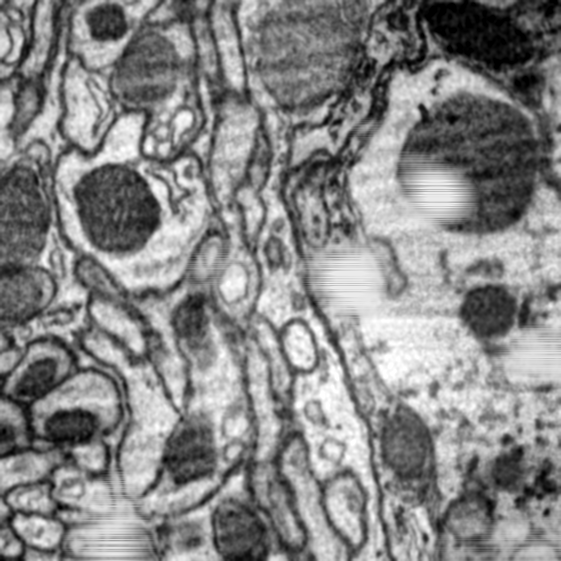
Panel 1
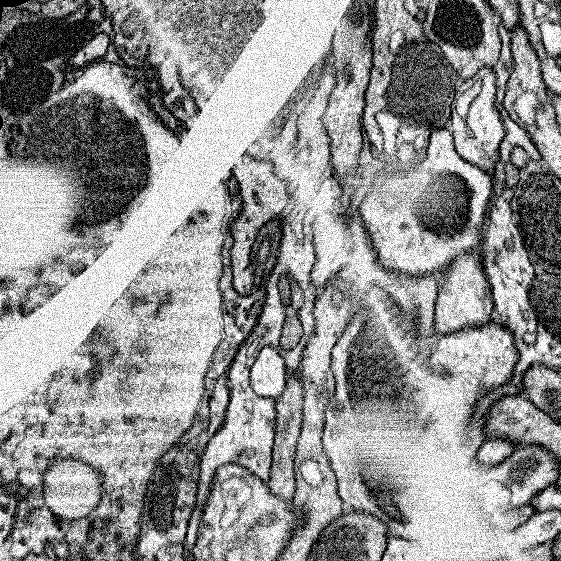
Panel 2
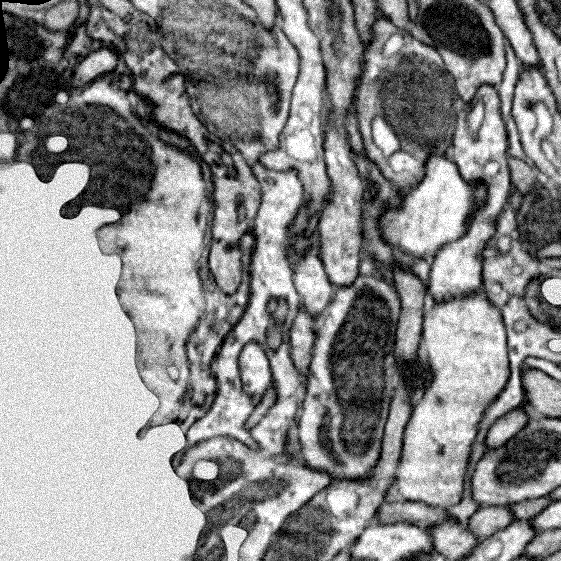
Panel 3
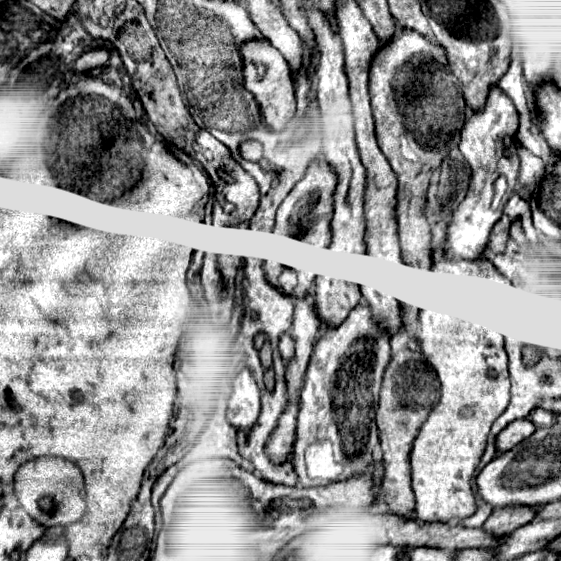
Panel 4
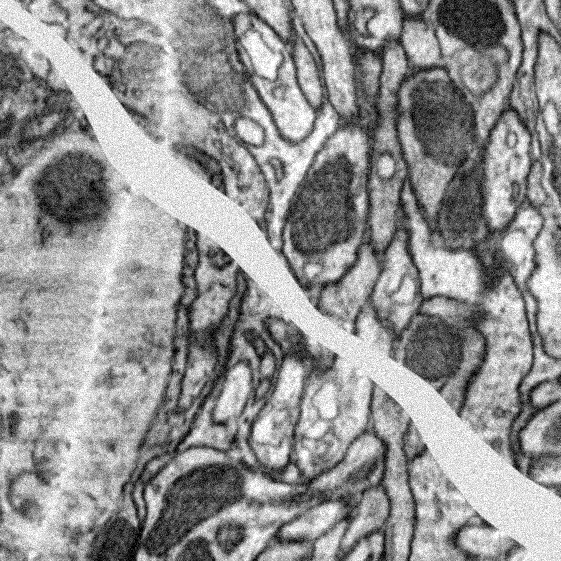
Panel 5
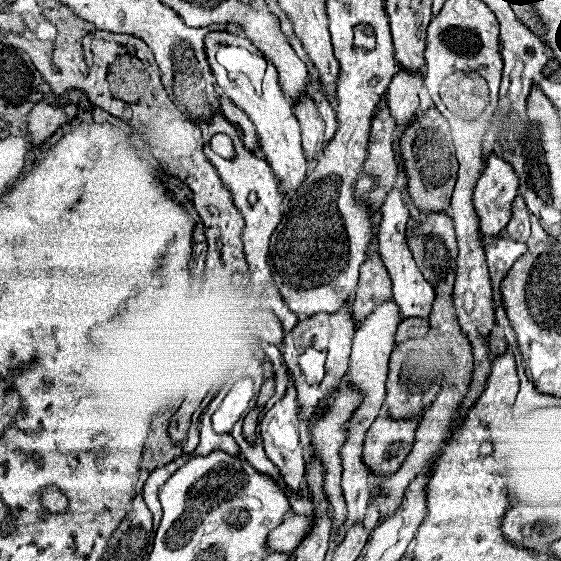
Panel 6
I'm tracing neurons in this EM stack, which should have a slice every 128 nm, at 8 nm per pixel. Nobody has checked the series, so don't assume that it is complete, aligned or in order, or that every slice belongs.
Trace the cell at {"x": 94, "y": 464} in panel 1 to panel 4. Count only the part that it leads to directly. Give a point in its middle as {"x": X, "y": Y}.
{"x": 519, "y": 430}

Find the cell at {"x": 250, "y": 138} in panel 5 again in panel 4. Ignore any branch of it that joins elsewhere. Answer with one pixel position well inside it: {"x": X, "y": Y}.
{"x": 252, "y": 151}

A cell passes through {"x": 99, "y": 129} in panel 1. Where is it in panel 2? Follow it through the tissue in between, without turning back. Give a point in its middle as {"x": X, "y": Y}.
{"x": 480, "y": 149}

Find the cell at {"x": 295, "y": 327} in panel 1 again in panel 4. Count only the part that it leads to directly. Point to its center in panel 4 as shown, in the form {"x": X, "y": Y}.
{"x": 243, "y": 407}

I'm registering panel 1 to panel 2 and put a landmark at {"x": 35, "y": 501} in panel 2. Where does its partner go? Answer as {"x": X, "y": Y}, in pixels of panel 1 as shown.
{"x": 542, "y": 483}

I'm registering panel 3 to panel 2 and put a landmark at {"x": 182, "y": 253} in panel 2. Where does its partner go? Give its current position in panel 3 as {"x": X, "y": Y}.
{"x": 163, "y": 234}

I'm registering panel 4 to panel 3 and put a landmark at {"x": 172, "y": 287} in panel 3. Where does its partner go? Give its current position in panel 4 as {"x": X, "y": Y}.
{"x": 167, "y": 304}

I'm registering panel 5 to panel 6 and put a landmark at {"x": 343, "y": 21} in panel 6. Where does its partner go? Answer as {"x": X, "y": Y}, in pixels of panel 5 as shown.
{"x": 352, "y": 6}

